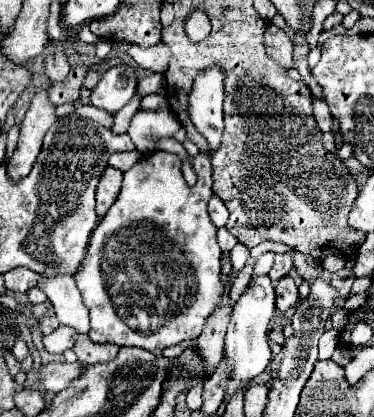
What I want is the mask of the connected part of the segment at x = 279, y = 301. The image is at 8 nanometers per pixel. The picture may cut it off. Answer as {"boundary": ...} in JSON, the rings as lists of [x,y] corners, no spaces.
{"boundary":[[[284,276],[280,284],[276,284],[276,310],[286,312],[288,308],[296,306],[298,302],[298,288],[290,276]]]}

